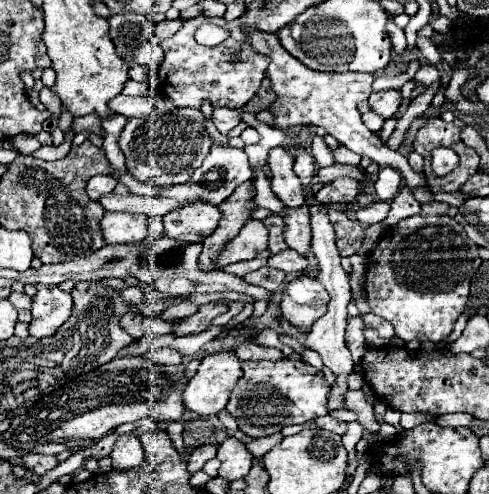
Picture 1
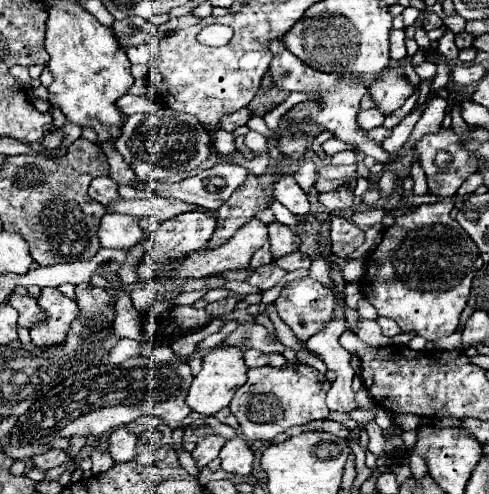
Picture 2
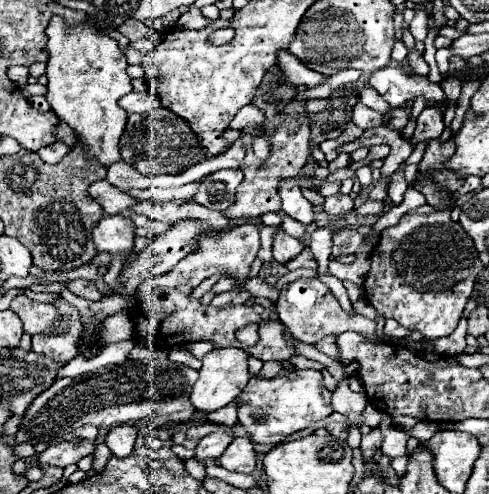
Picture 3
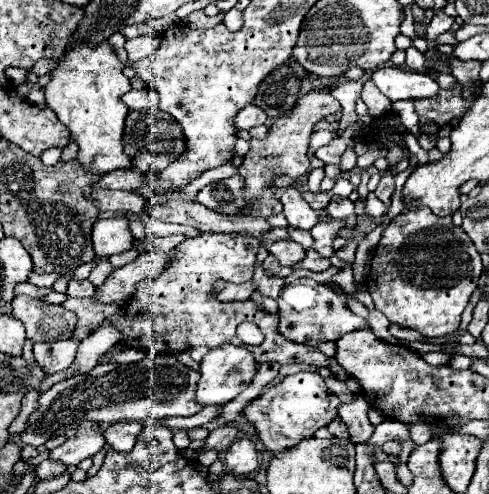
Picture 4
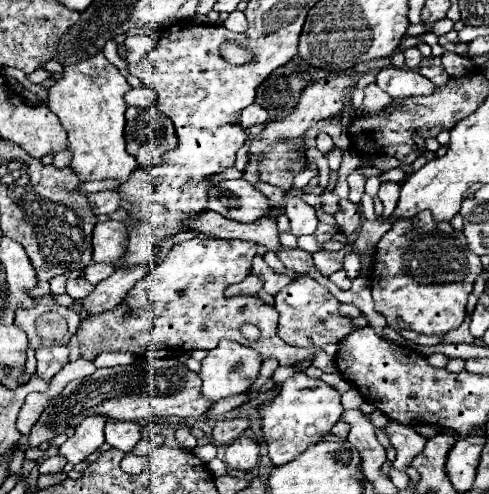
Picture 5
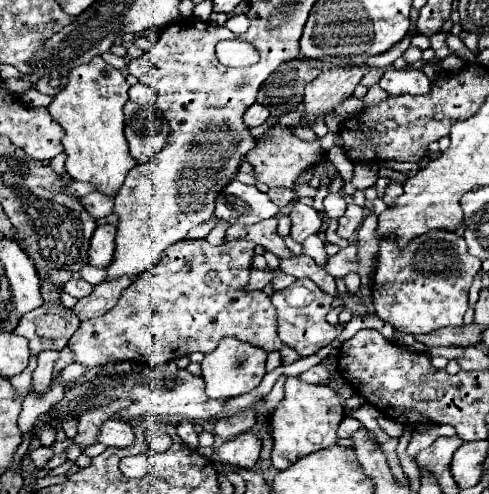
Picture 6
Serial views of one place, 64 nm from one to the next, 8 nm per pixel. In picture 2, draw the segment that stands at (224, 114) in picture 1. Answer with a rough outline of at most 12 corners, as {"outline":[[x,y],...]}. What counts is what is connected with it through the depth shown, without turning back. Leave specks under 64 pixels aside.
{"outline":[[246,108],[220,118],[220,128],[232,132],[246,124],[252,112]]}

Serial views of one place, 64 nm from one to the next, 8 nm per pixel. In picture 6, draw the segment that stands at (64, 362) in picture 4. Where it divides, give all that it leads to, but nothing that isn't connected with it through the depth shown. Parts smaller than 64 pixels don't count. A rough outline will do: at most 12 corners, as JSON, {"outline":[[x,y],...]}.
{"outline":[[60,352],[38,354],[38,368],[32,374],[34,392],[46,392],[52,382],[54,362]]}

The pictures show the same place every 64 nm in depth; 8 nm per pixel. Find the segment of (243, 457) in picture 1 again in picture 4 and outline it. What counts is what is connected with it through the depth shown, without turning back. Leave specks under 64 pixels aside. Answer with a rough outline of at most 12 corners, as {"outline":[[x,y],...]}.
{"outline":[[234,440],[224,454],[224,466],[234,474],[258,468],[256,444]]}

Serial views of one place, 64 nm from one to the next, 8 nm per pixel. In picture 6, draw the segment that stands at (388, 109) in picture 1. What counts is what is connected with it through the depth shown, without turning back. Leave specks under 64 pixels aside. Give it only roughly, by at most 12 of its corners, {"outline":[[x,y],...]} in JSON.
{"outline":[[390,68],[380,88],[390,96],[428,94],[422,70]]}

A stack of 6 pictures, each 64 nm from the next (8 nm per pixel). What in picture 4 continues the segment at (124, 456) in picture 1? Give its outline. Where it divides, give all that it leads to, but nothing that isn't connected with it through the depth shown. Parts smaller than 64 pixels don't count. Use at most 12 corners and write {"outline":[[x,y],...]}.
{"outline":[[118,422],[104,432],[116,452],[130,452],[140,432],[138,422]]}

